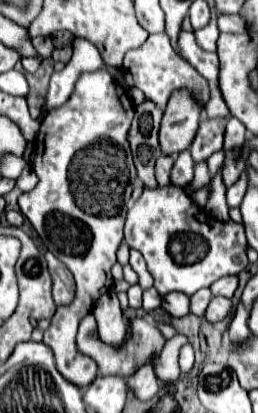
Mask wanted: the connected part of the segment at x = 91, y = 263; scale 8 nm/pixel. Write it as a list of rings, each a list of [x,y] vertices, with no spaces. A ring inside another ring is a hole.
[[[107,70],[83,72],[79,76],[69,100],[43,118],[35,140],[35,160],[31,162],[39,182],[31,192],[21,194],[17,200],[19,210],[45,242],[47,250],[71,270],[77,282],[75,302],[71,302],[71,306],[61,306],[53,314],[51,326],[43,334],[43,342],[53,350],[61,376],[79,388],[87,388],[93,382],[97,364],[77,352],[77,326],[79,320],[91,312],[91,304],[113,286],[111,266],[115,264],[115,252],[123,242],[125,204],[137,182],[127,142],[133,106],[125,96],[129,108],[123,108],[119,90],[123,92]]]

